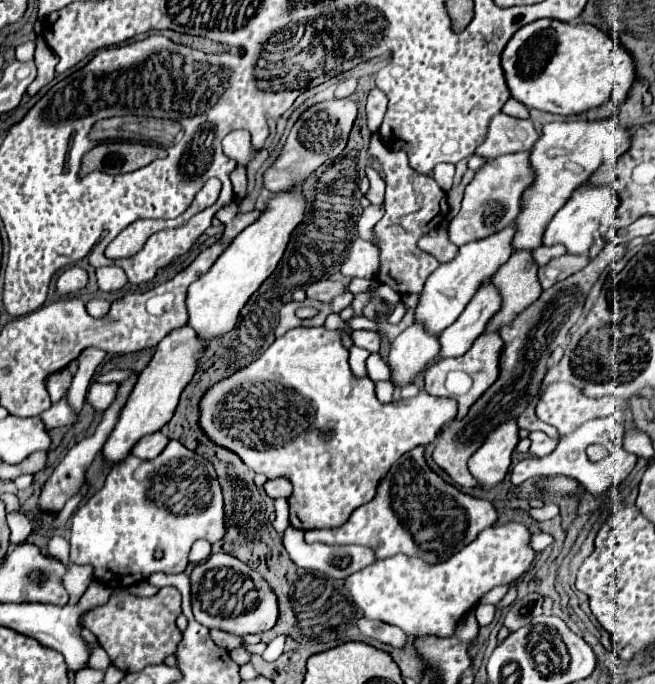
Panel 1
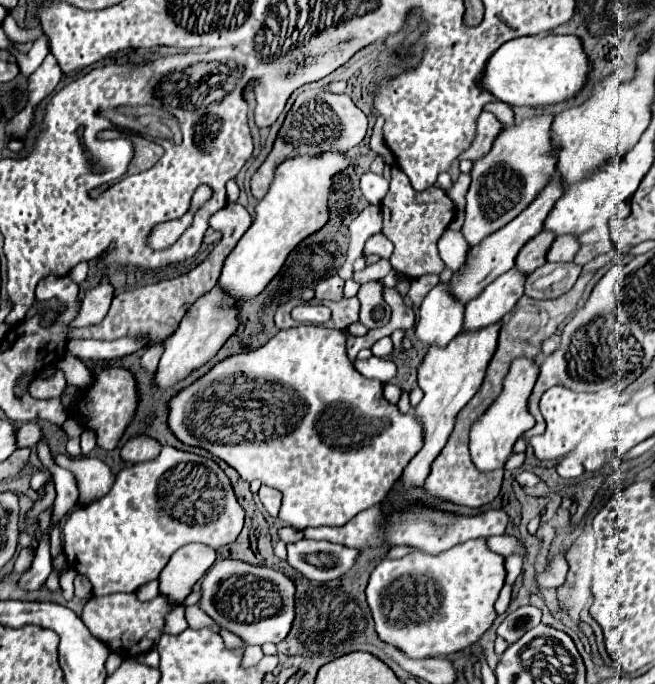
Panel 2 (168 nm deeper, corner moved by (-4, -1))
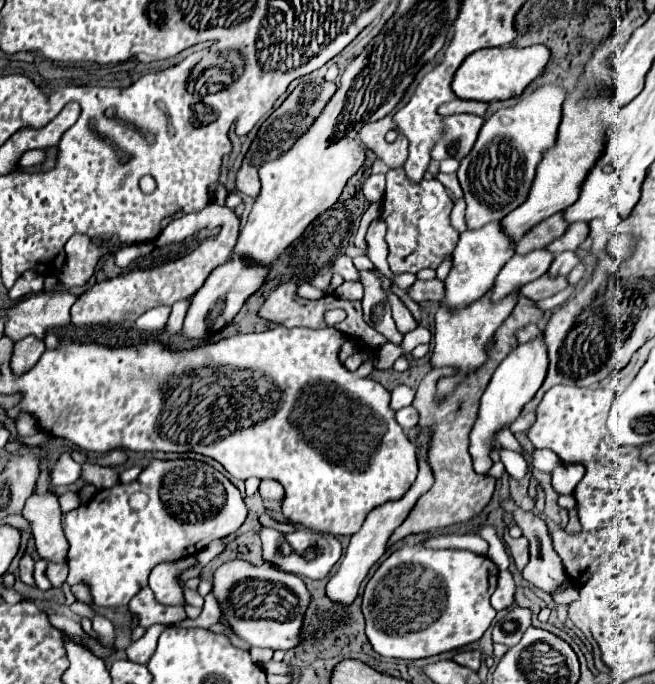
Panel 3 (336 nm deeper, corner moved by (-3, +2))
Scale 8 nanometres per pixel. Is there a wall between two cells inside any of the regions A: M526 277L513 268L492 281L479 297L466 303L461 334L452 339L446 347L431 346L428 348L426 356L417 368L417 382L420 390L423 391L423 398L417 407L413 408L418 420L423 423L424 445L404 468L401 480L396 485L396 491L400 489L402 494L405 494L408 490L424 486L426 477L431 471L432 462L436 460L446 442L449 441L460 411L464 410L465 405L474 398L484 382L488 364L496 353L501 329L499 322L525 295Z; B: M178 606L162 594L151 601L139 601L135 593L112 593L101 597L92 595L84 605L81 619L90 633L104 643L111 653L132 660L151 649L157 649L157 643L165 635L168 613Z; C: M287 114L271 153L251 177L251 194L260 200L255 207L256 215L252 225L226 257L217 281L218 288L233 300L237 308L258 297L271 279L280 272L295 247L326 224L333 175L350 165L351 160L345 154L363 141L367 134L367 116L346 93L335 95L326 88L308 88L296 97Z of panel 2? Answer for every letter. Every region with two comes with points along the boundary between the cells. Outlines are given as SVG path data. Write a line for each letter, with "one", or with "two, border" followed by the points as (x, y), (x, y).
A: two, border (498, 322), (480, 330), (461, 334)
B: one
C: two, border (344, 154), (327, 151), (287, 158), (275, 169), (269, 187), (260, 200)

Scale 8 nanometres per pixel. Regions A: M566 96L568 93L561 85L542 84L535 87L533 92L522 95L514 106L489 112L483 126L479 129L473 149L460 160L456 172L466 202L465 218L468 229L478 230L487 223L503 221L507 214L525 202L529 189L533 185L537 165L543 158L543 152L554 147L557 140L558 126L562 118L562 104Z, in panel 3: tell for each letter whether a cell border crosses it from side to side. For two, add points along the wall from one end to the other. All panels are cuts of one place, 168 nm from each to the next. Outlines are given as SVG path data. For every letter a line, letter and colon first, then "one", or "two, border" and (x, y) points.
A: one

